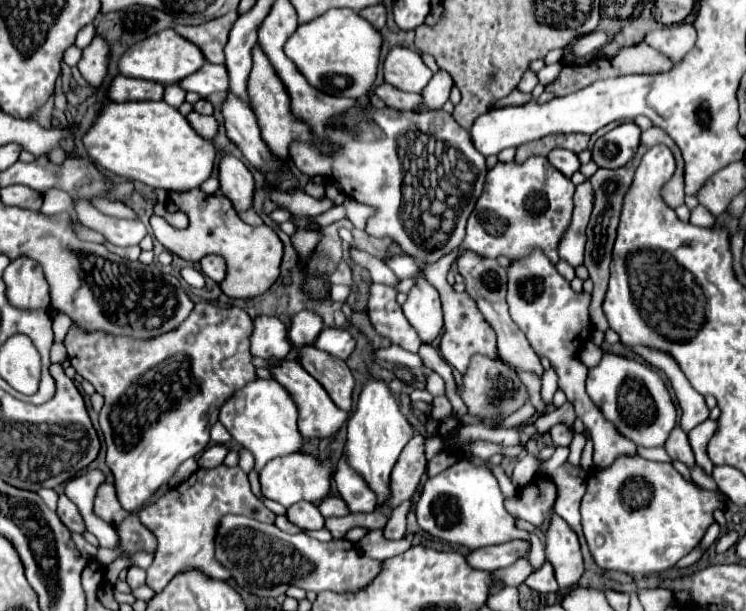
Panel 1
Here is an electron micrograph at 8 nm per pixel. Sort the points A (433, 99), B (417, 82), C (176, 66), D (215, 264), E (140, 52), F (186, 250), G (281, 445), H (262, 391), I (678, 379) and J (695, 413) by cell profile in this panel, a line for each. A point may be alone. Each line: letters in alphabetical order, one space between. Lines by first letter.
A
B
C E
D
F
G H
I J

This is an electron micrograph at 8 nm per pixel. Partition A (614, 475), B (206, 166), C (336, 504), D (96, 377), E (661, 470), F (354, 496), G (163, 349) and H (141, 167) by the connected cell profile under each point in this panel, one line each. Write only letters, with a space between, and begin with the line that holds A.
A E
B H
C
D G
F

